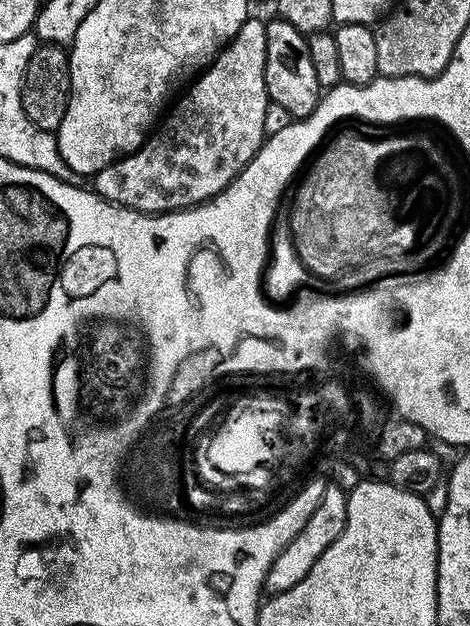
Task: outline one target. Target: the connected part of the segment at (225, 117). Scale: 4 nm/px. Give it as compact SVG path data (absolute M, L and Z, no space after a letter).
M250 17L228 42L228 46L199 72L195 80L197 83L173 105L172 112L170 107L144 144L94 176L96 194L107 203L115 203L117 207L129 207L131 211L143 211L146 215L165 215L167 211L185 211L187 207L207 203L217 193L225 191L259 153L266 138L264 122L270 119L270 100L265 73L266 23L263 18Z

